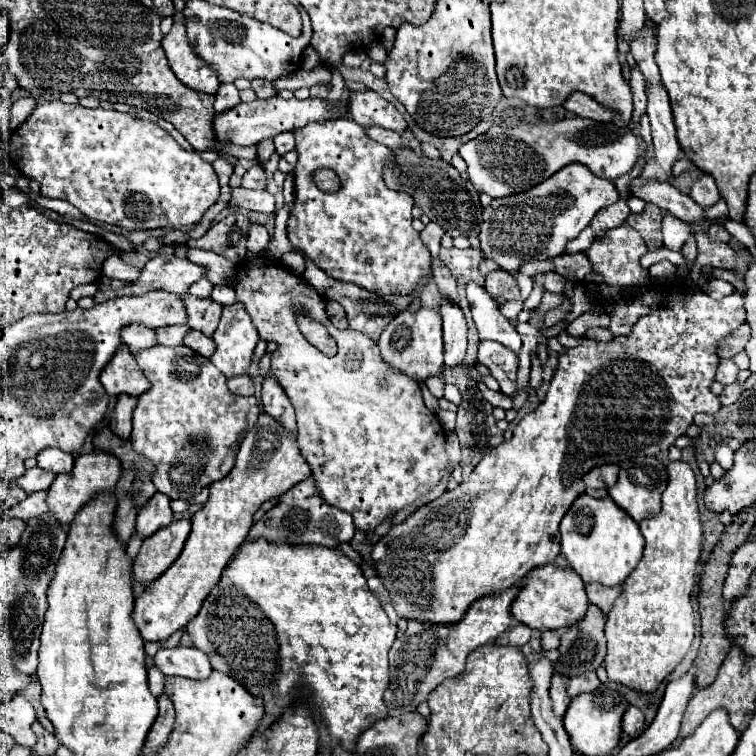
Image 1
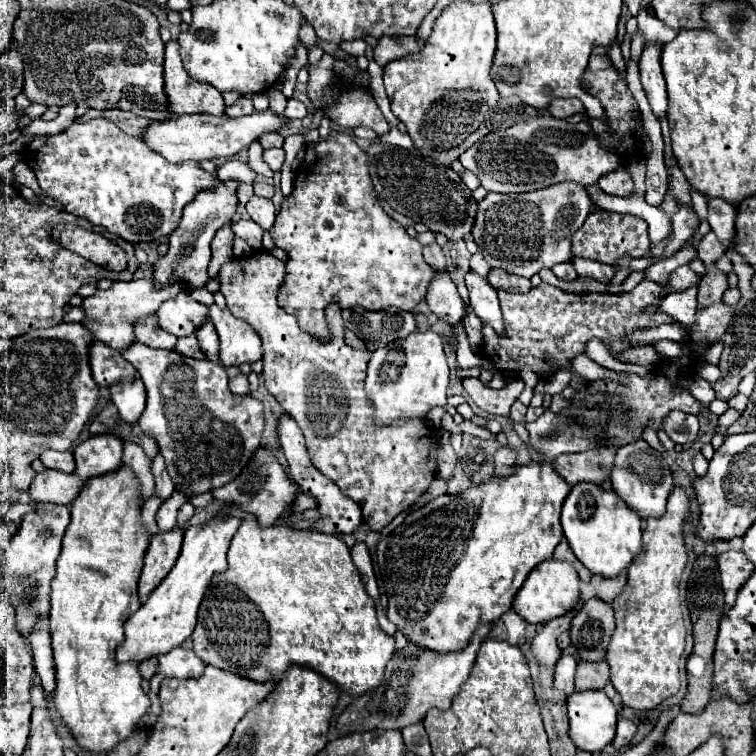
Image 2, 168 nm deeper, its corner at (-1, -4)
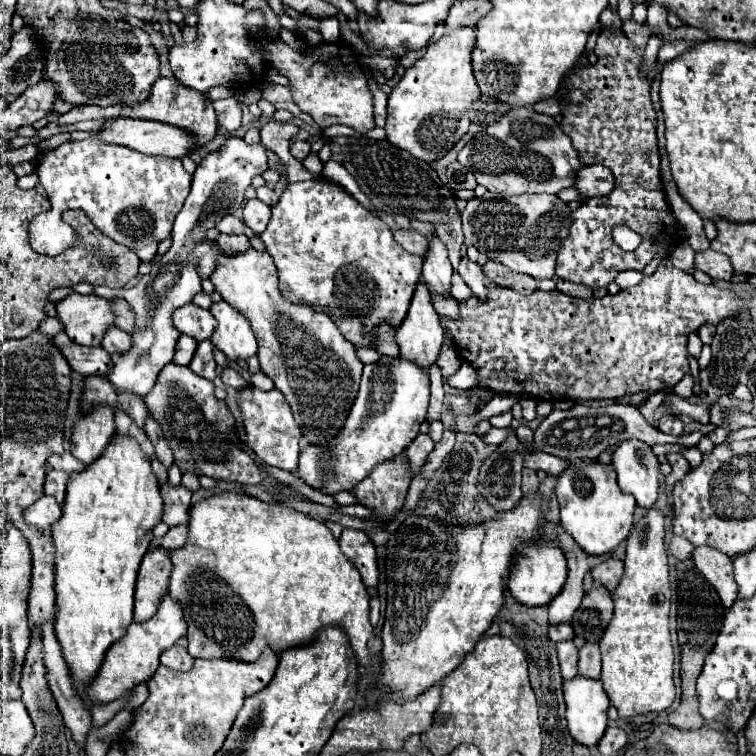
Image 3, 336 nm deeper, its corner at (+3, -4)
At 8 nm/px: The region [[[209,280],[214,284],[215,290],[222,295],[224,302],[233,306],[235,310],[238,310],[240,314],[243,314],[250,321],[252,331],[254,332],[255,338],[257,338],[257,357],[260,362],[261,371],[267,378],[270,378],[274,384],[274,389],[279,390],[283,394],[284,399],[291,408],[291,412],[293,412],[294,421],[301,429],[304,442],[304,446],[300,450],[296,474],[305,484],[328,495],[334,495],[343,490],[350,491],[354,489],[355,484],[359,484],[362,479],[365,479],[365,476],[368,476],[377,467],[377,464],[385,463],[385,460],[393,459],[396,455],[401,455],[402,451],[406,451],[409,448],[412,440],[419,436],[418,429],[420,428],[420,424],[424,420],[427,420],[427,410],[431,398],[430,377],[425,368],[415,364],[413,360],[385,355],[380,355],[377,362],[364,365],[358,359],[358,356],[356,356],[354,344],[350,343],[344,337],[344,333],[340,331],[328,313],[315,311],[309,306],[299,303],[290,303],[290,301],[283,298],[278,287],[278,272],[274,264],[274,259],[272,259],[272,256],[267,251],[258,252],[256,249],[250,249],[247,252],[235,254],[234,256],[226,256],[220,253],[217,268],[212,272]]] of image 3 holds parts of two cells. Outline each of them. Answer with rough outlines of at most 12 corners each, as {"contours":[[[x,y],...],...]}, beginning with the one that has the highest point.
{"contours":[[[267,251],[209,280],[250,321],[304,444],[353,408],[364,363],[328,313],[290,303]],[[413,360],[364,365],[353,408],[297,476],[354,489],[409,448],[431,383]]]}

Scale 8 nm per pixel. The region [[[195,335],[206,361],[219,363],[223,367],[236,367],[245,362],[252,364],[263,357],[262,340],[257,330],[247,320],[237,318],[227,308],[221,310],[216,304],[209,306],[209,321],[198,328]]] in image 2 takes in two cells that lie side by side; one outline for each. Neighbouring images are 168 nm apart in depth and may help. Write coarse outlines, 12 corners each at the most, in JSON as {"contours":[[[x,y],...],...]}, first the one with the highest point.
{"contours":[[[216,304],[209,321],[219,338],[219,364],[252,364],[263,357],[251,324]],[[212,321],[195,333],[206,361],[219,363],[219,338]]]}

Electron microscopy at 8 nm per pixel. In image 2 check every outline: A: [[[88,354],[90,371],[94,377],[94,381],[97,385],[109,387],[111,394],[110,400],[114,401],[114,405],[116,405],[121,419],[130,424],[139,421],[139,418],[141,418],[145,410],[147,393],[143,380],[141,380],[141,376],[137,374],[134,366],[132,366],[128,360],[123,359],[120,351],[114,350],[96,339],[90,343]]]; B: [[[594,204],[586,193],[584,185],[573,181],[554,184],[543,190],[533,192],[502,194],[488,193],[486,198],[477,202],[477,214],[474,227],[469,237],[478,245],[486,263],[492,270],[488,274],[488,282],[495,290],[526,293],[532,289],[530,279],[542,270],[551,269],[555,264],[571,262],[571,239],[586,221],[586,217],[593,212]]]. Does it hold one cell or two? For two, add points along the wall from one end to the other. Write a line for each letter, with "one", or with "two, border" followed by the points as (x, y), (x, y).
A: two, border (136, 372), (131, 378), (121, 378), (109, 387)
B: two, border (492, 268), (501, 267), (529, 279)

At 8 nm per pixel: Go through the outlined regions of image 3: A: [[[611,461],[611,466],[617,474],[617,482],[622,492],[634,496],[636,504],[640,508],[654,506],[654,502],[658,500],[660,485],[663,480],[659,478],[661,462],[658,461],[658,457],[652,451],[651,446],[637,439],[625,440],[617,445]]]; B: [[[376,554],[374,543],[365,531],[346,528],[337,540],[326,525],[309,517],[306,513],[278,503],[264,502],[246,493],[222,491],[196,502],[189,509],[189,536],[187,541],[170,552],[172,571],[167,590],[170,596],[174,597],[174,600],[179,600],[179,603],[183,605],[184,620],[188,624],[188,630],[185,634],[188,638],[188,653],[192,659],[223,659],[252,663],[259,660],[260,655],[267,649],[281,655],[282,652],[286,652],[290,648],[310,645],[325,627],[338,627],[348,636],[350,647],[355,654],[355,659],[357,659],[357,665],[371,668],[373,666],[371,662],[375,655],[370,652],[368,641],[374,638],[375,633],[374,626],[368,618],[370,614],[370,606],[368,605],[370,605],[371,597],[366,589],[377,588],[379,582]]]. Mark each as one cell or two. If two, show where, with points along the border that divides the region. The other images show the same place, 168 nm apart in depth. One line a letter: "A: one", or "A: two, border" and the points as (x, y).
A: one
B: two, border (338, 540), (337, 542), (343, 555), (356, 568), (366, 588)

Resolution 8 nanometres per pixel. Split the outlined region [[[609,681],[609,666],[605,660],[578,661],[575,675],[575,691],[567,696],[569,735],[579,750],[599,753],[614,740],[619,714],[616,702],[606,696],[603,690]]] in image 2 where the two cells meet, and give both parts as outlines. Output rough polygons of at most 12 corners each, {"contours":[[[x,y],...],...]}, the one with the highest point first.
{"contours":[[[605,660],[578,661],[575,691],[603,690]],[[604,690],[567,696],[570,739],[599,753],[619,714]]]}

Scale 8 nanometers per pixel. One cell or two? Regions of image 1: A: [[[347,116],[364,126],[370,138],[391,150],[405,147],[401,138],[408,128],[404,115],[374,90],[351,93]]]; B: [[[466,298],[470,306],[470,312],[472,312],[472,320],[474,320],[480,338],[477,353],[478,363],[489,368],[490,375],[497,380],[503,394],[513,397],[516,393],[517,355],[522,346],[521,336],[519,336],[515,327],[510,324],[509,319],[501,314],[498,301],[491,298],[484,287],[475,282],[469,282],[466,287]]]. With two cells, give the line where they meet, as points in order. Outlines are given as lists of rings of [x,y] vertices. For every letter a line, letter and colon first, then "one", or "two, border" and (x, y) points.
A: two, border (366, 129), (371, 125), (377, 125), (400, 134)
B: two, border (480, 340), (490, 339), (497, 341), (516, 355)

